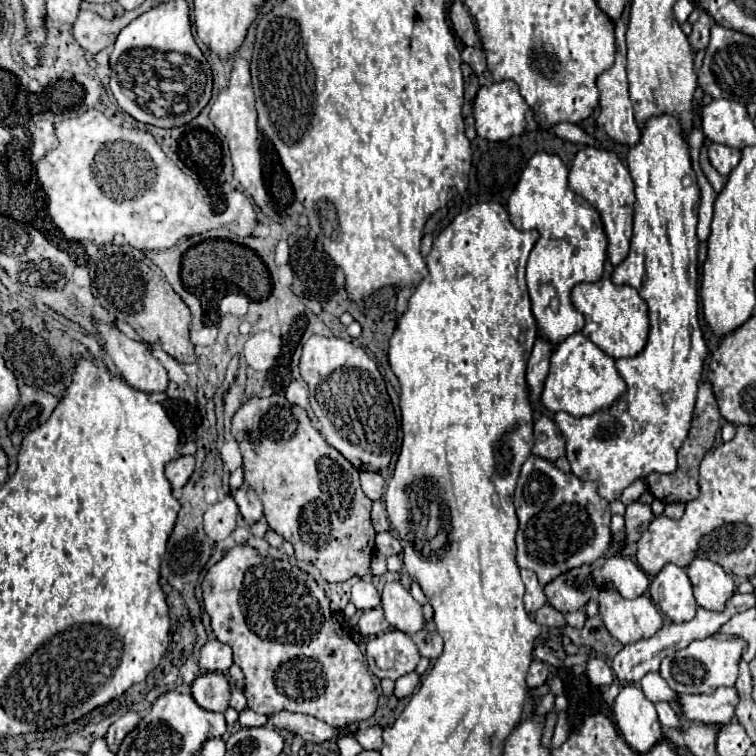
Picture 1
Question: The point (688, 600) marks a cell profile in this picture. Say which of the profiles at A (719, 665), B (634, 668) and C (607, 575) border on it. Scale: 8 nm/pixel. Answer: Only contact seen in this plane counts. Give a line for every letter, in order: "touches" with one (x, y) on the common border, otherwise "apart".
A: apart
B: touches (681, 621)
C: touches (649, 584)

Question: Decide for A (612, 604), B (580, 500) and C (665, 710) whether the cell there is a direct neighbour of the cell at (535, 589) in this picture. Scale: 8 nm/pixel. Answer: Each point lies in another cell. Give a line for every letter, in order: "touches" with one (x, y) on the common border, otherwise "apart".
A: apart
B: touches (535, 574)
C: apart

